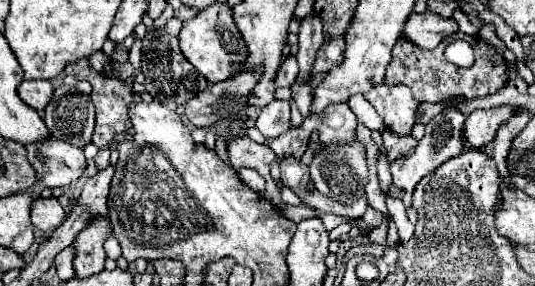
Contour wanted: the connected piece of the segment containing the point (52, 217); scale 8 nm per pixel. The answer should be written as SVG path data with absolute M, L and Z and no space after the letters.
M50 197L50 199L36 199L32 203L32 211L30 211L30 217L32 217L32 225L44 233L50 233L54 231L66 217L66 211L62 209L60 201L56 197Z

